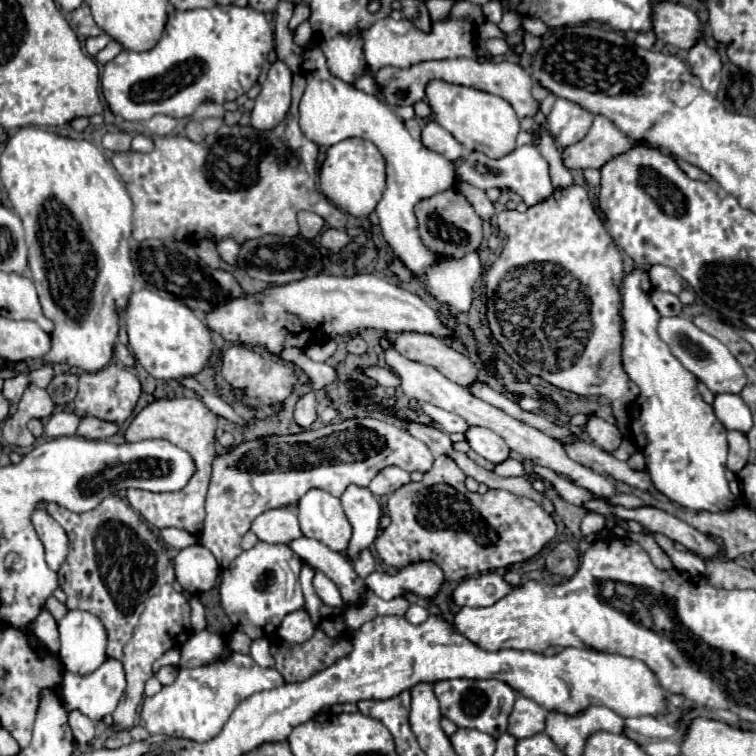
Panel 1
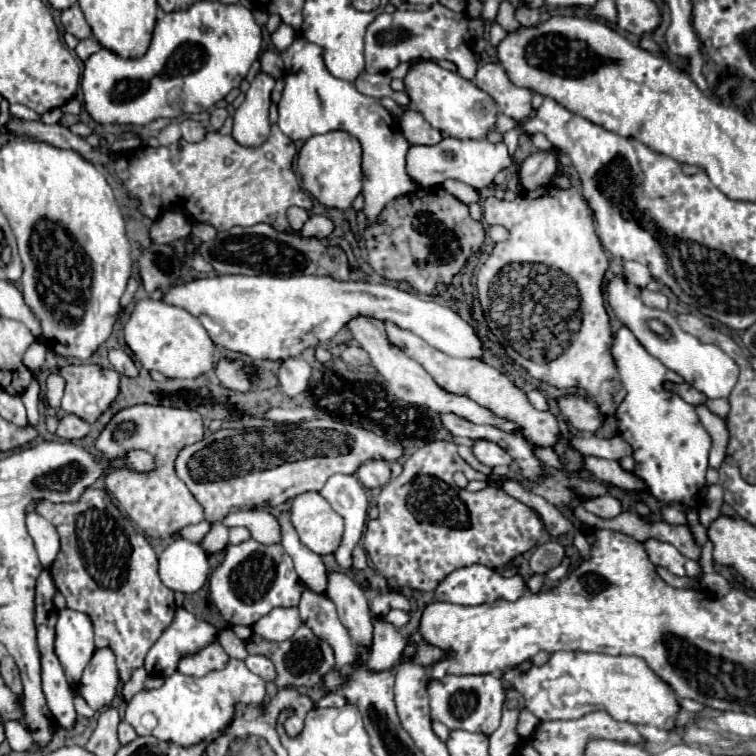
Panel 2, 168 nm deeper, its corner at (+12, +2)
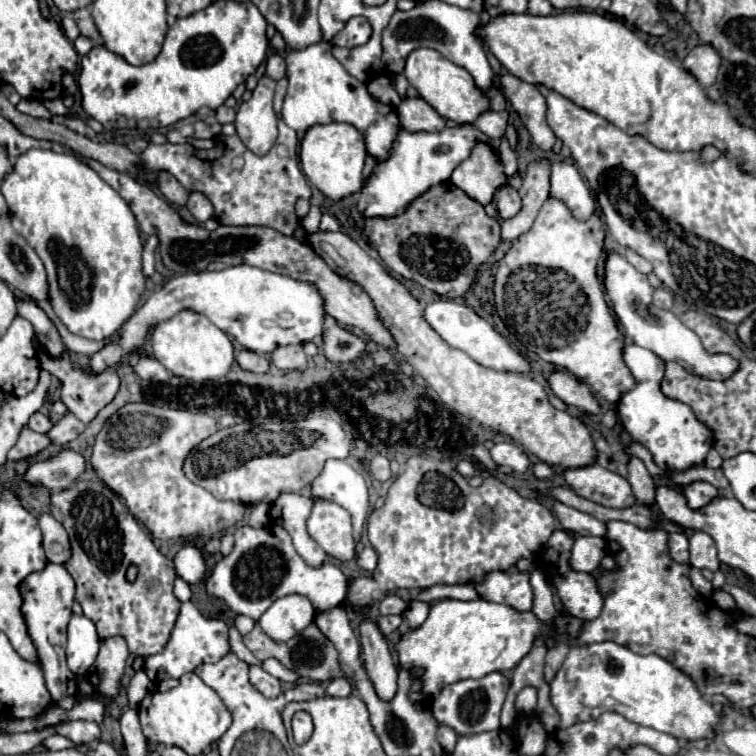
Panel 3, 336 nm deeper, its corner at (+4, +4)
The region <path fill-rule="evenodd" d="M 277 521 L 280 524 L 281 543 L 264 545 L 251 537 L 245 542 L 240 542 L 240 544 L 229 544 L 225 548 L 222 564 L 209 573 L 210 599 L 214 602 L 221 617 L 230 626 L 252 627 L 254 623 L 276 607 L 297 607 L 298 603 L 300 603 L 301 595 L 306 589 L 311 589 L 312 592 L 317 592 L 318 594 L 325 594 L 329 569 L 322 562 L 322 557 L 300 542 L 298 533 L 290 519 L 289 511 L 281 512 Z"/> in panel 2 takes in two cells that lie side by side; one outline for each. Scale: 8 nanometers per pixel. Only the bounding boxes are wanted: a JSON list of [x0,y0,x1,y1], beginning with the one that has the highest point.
[[277,511,329,594],[209,537,309,627]]

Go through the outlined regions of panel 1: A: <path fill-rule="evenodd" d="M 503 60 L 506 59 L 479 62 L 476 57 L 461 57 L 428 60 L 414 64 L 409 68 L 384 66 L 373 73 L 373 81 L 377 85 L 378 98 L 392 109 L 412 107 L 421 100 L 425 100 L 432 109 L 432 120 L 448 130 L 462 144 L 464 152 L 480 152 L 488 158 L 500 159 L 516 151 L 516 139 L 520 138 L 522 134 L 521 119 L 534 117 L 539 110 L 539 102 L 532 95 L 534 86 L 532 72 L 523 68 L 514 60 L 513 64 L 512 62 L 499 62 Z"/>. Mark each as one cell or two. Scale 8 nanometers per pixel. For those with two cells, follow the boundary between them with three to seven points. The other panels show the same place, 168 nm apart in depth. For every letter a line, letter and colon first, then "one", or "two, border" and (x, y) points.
A: two, border (425, 99), (426, 86), (433, 79), (441, 79), (499, 95), (520, 119)

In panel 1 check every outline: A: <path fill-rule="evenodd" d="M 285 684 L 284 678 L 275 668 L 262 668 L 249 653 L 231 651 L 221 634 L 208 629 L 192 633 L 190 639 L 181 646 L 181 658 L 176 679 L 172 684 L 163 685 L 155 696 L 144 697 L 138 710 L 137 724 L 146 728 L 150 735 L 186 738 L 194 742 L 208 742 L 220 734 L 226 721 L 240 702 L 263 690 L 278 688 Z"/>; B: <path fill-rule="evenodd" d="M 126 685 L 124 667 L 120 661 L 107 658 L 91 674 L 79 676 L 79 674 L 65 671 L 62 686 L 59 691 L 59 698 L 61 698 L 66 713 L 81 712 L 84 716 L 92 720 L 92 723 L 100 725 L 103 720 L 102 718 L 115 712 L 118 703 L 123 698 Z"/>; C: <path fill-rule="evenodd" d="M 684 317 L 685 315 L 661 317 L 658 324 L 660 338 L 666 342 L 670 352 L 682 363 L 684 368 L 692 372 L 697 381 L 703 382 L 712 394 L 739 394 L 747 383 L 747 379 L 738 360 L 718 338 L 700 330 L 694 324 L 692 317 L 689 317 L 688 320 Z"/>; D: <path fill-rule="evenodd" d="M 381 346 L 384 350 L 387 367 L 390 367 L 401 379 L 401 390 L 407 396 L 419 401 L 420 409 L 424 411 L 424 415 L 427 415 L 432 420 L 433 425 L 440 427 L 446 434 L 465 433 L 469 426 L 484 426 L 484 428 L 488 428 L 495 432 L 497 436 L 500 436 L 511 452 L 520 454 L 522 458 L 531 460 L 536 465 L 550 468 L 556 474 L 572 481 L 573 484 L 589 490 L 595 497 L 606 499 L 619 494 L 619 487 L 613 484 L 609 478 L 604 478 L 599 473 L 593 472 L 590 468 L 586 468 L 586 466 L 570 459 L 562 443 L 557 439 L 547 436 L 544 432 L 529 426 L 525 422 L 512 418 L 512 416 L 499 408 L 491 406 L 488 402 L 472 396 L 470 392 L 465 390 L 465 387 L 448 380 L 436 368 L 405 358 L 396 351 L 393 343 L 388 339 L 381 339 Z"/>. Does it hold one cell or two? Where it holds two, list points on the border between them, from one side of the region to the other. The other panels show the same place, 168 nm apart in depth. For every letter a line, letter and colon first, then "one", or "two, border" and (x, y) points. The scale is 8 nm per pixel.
A: two, border (230, 650), (223, 656), (219, 656), (207, 663), (195, 667), (179, 668)
B: one
C: one
D: two, border (419, 402), (428, 401), (446, 411), (452, 411), (469, 425)

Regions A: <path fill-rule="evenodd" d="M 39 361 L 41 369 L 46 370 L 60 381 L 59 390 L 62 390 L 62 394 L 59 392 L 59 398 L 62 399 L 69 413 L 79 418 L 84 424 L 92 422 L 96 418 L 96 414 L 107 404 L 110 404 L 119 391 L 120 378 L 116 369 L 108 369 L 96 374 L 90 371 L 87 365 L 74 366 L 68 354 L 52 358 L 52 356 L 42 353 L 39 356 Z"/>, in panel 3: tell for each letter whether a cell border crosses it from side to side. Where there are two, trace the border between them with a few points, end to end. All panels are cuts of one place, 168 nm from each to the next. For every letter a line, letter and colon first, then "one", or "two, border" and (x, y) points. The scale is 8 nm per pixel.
A: one

